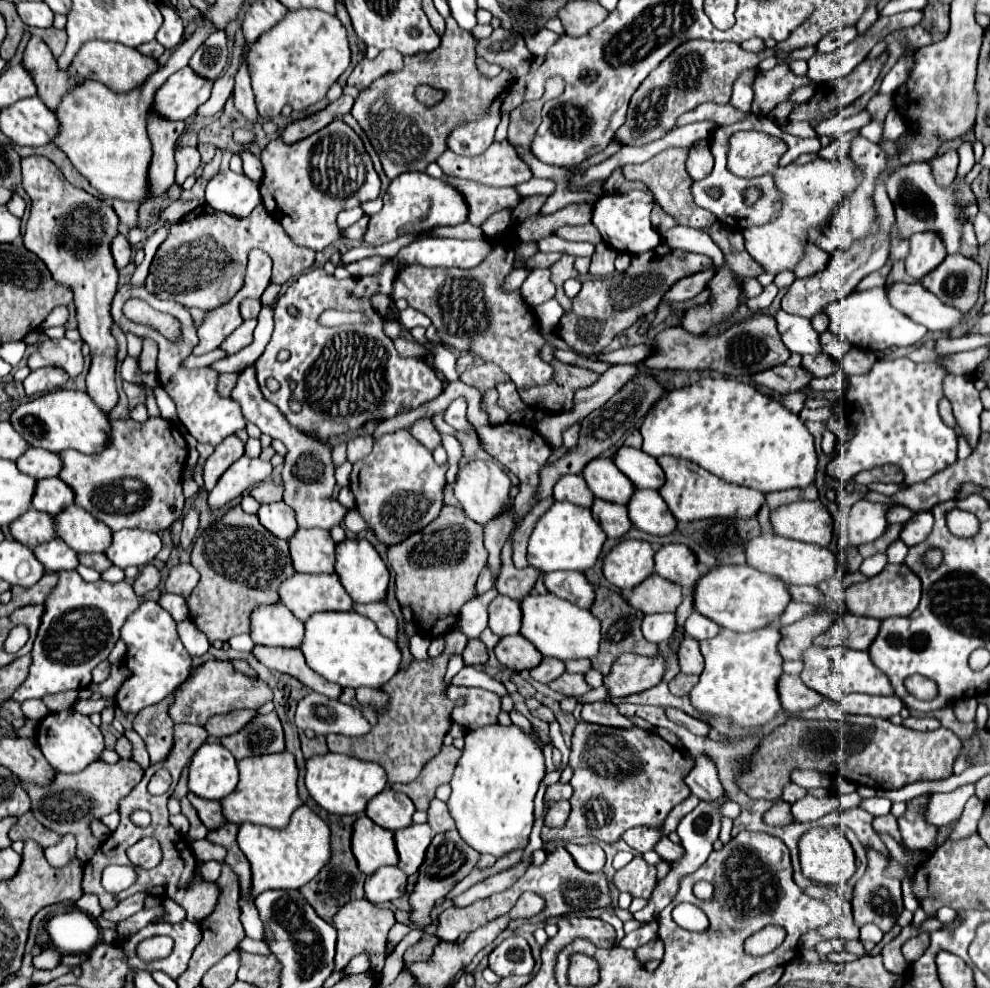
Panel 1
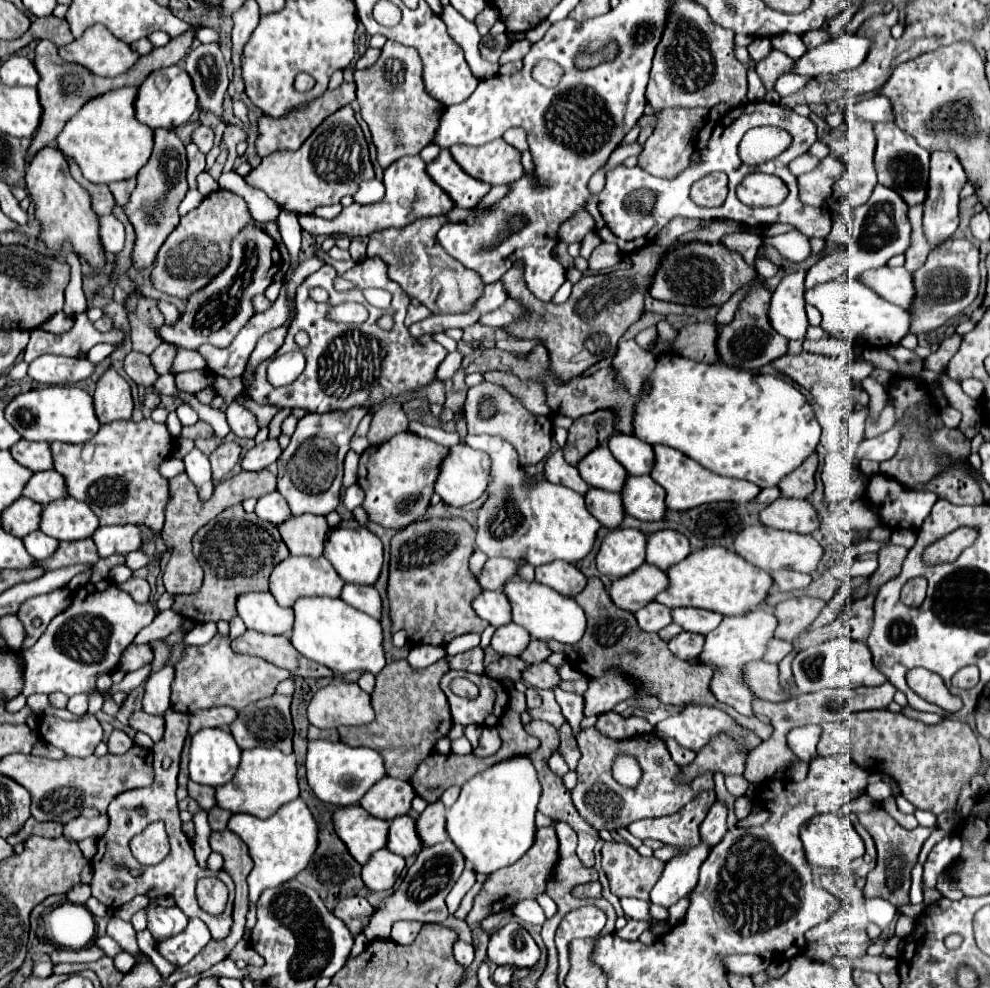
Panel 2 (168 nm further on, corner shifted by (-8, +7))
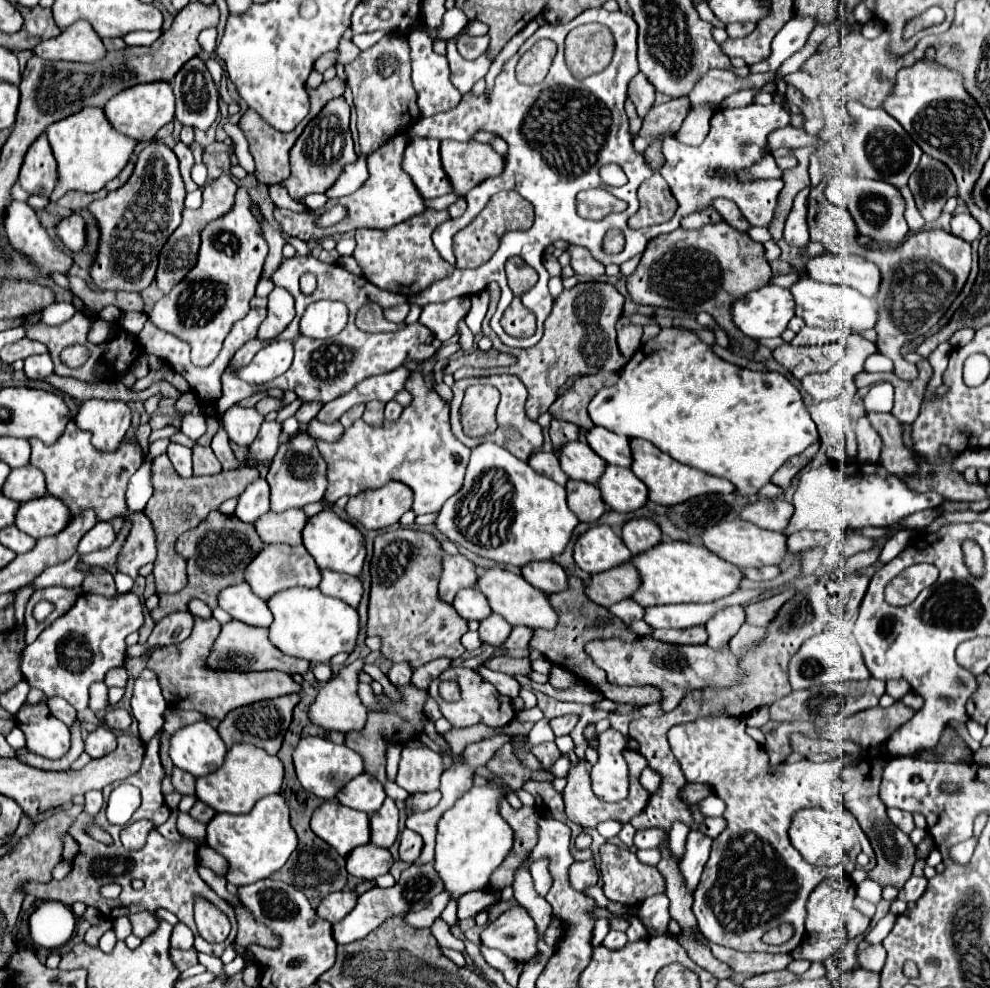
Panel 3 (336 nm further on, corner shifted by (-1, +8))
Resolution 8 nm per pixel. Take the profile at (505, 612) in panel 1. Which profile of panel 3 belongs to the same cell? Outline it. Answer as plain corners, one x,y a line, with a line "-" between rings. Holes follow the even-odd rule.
477,587
461,589
455,595
453,607
457,609
457,613
463,619
475,619
475,621
487,619
493,613
493,611
489,611
489,601
485,599
485,595
481,595
481,591
477,591

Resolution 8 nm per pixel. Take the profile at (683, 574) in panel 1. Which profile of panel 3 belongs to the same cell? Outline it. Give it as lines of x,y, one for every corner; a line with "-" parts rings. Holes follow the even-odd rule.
631,519
623,525
621,533
625,545
633,555
641,555
663,541
663,533
659,525
651,519

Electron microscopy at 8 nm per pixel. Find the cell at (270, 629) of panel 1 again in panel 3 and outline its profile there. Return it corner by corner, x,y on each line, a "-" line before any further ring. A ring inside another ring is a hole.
247,583
223,589
219,593
219,607
233,619
251,627
269,627
269,623
273,623
267,603
263,599
257,599

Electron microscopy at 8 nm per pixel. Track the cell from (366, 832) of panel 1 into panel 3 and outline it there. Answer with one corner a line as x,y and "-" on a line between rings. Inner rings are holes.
327,801
313,813
311,829
343,857
347,857
355,847
367,845
371,837
369,815
337,801

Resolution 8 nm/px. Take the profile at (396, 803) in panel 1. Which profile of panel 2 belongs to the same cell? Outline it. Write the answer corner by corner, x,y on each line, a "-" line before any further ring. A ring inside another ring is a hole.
384,776
376,786
372,786
364,798
358,802
368,814
382,820
392,820
394,816
408,814
410,802
416,796
410,782

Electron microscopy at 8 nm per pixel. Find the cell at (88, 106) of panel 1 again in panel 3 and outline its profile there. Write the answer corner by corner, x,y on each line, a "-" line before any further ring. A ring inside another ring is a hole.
85,107
85,111
79,111
49,125
47,137
53,155
57,159
57,171
59,171
59,185
51,195
51,203
57,203
57,197
61,197
71,189
85,193
95,193
103,189
107,181
111,181
117,173
123,171
123,167
131,161
137,147
135,139
121,135
109,123
109,119
105,119
105,111
101,107

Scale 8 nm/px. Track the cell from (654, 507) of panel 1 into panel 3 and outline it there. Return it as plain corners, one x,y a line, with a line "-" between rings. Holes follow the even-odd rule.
607,465
599,479
603,501
619,513
631,513
641,509
649,501
649,489
633,475
631,469

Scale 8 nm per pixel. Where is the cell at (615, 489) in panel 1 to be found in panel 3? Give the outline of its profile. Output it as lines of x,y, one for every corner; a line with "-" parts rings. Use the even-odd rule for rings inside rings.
573,441
561,447
559,451
561,469
567,473
569,479
585,481
585,483
599,483
607,463
587,445
581,441

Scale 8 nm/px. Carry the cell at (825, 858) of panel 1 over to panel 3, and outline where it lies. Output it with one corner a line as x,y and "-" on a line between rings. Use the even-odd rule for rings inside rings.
801,809
793,815
789,837
793,847
813,865
833,867
839,865
853,847
853,815
851,813
829,813
825,809

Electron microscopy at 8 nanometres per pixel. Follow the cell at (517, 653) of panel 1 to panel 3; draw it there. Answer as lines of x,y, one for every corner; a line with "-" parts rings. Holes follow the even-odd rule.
491,615
487,619
481,621
479,627
479,637
483,643
493,645
493,647
501,647
505,643
505,637
509,635
513,627
509,623
505,623
505,619
501,619
499,615

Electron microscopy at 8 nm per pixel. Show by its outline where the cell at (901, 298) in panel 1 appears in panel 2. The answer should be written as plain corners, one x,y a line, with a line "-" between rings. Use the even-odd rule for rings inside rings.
900,266
900,268
874,268
866,270
860,276
860,282
878,292
884,300
908,310
912,300
914,300
914,284
912,284
912,274

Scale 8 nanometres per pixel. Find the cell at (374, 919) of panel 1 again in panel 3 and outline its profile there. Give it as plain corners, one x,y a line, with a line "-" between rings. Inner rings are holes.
351,891
331,893
321,901
317,915
331,923
339,923
345,915
349,915
349,911
353,911
355,905
357,905
357,895

